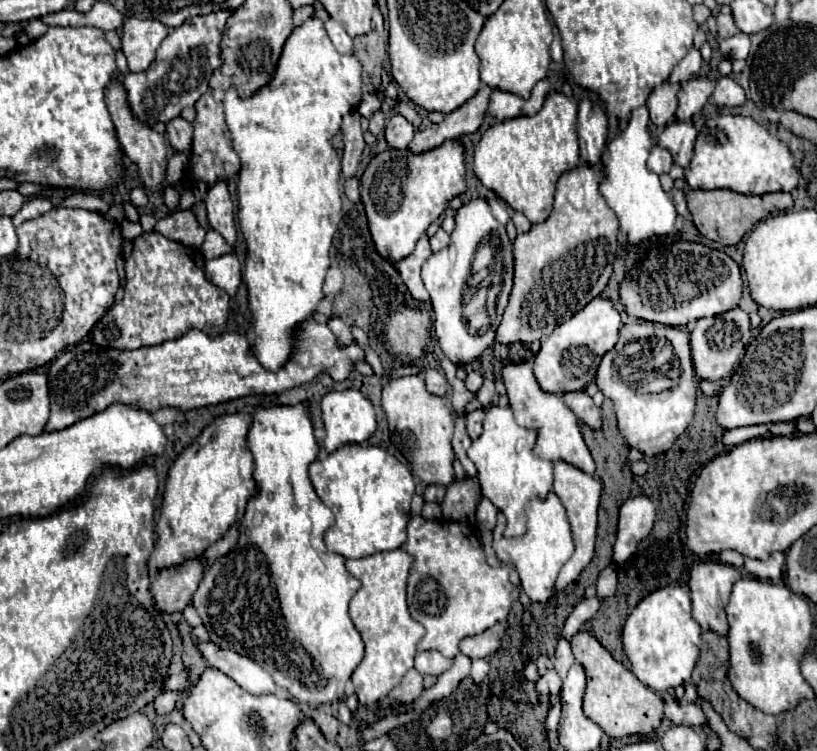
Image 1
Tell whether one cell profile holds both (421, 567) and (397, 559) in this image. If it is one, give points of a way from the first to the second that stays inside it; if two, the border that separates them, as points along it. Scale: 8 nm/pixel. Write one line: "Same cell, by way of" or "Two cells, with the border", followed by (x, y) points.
Two cells, with the border (402, 547), (413, 558), (406, 584), (408, 610), (410, 611), (410, 616), (425, 628), (424, 637), (418, 642), (417, 647)

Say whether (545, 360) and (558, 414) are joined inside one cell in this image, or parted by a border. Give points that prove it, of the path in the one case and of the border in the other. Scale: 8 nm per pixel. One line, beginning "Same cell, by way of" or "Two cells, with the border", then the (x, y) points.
Two cells, with the border (531, 362), (533, 365), (534, 374), (536, 375), (537, 381), (540, 383), (541, 389), (552, 394), (561, 395)

